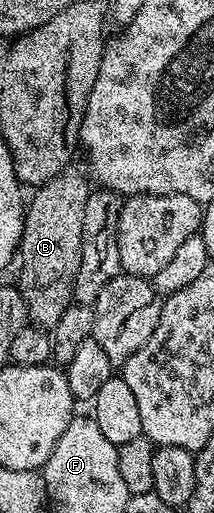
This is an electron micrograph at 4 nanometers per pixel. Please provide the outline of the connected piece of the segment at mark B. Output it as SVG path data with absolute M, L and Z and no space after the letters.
M79 164L65 167L50 183L39 186L27 202L24 211L24 230L20 236L18 265L20 261L20 281L18 288L28 304L28 320L38 329L51 331L62 319L66 307L74 303L76 276L82 259L82 211L90 192L90 177Z

